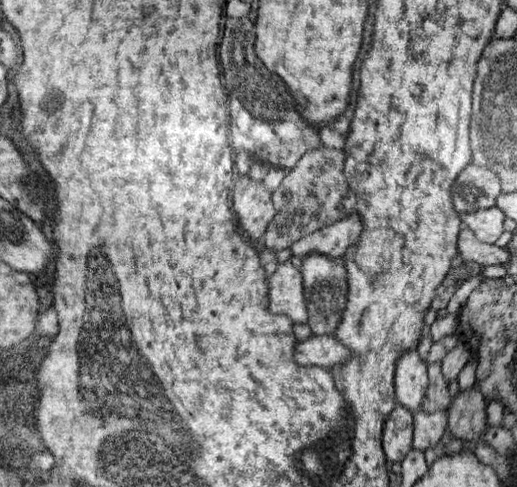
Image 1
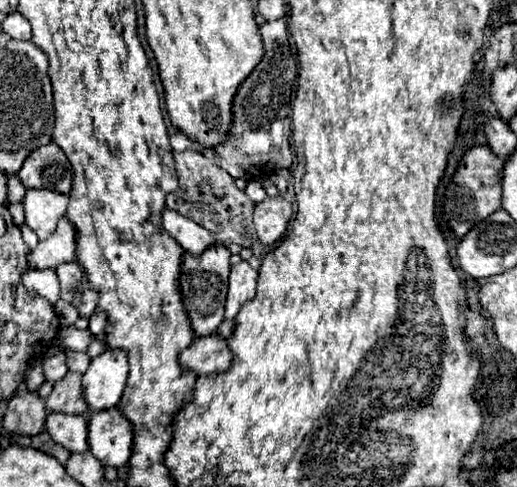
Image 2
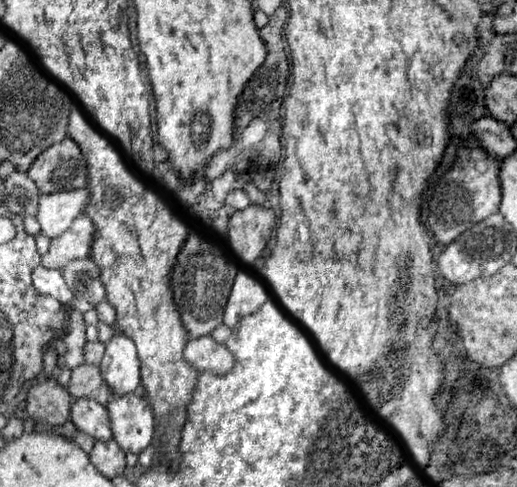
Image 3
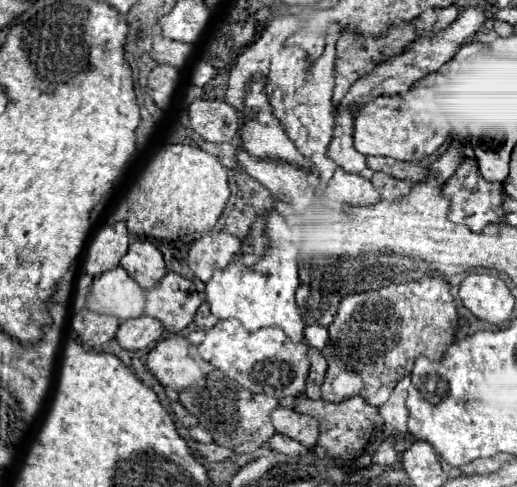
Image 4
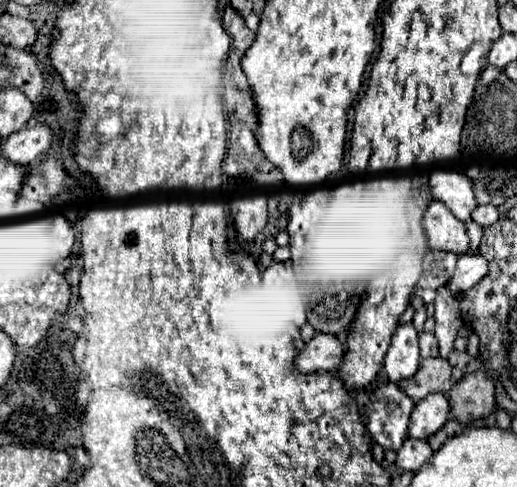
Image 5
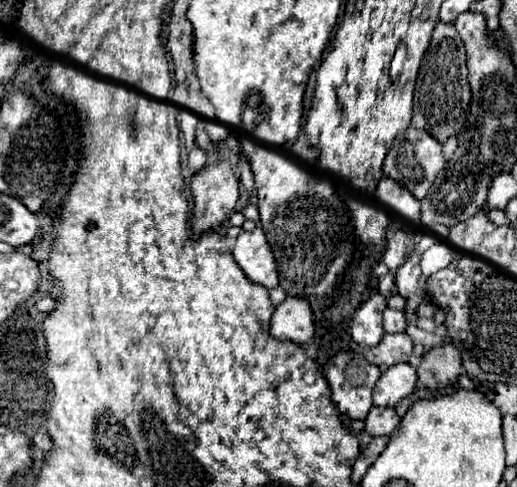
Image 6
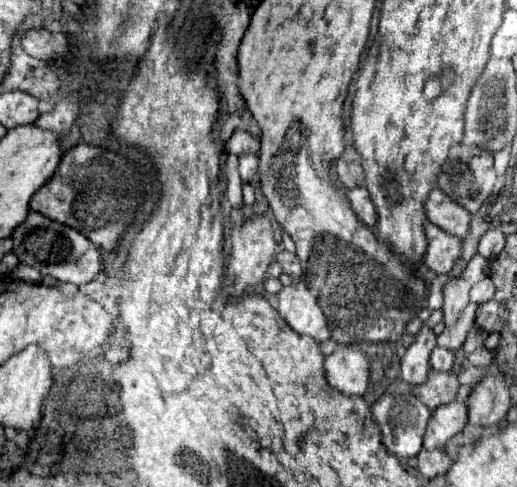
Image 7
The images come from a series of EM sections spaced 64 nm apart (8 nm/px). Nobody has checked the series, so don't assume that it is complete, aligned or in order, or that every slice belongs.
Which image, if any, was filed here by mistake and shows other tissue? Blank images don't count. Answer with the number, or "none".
4

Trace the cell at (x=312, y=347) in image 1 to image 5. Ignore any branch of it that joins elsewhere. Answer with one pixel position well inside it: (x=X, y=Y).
(x=324, y=354)

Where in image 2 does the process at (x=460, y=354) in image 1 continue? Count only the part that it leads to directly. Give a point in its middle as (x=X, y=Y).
(x=54, y=371)

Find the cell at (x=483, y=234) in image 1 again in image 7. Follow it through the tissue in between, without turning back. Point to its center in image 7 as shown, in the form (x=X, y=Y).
(x=441, y=210)

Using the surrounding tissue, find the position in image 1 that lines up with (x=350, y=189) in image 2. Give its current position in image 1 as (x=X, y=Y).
(x=167, y=173)

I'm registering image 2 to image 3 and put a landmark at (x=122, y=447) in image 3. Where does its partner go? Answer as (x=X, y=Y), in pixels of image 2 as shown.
(x=102, y=459)

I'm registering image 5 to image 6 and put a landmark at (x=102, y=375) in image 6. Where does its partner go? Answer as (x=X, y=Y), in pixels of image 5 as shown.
(x=145, y=403)

